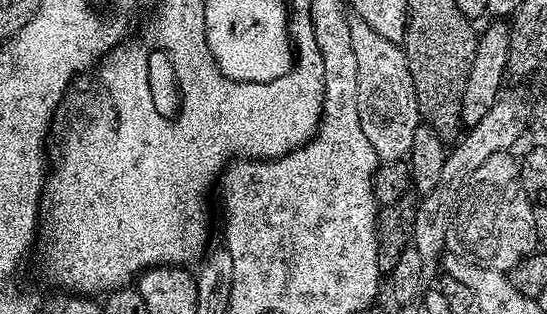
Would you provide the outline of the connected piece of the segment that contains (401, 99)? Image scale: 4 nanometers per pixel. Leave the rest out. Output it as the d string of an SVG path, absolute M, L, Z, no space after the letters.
M350 18L352 52L356 55L356 108L360 108L360 128L368 136L368 144L383 163L400 162L409 155L412 135L420 125L416 88L408 72L406 51L399 43L384 40L364 20Z

